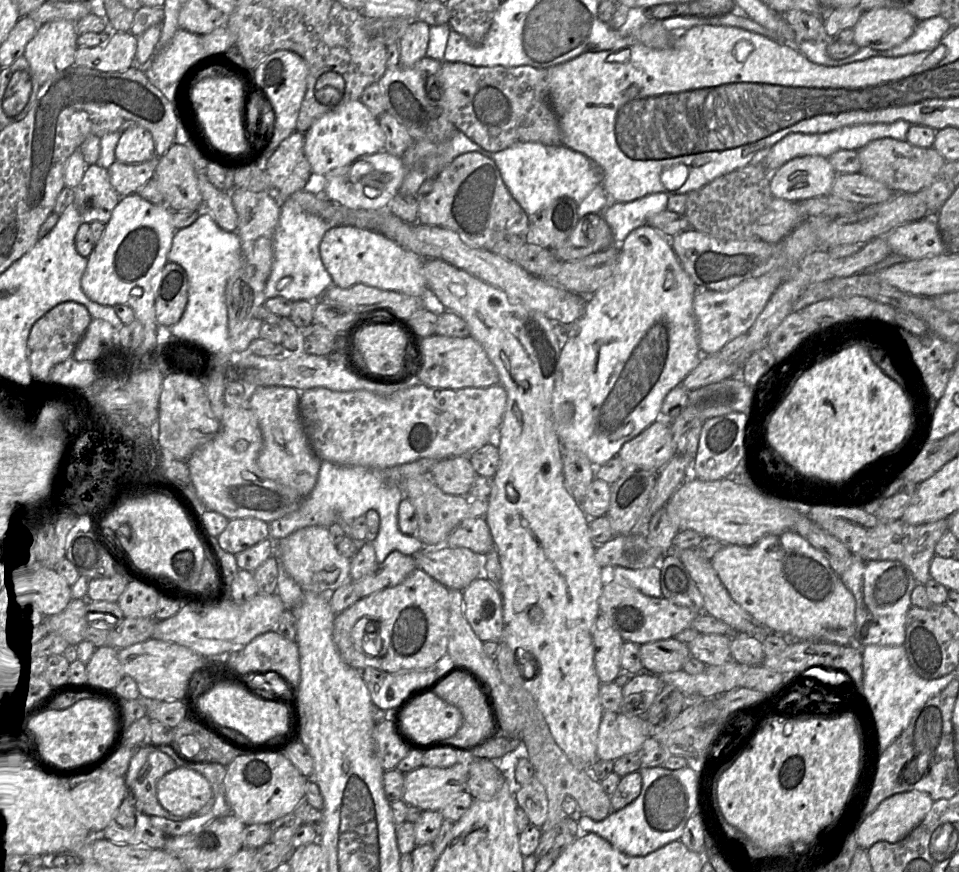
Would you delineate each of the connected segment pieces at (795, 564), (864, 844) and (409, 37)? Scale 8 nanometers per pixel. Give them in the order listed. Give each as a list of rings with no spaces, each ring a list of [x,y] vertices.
[[[796,532],[769,535],[751,546],[725,545],[713,556],[711,564],[731,598],[767,631],[781,634],[790,640],[854,645],[854,596],[822,553]]]
[[[907,791],[894,794],[869,814],[856,831],[856,839],[860,848],[868,850],[878,841],[895,843],[904,839],[930,811],[934,800],[924,792]]]
[[[419,19],[412,20],[399,41],[400,66],[411,67],[426,56],[430,26]]]

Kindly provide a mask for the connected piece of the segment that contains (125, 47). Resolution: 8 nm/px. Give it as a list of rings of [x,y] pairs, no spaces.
[[[110,32],[104,45],[78,47],[75,66],[101,72],[122,72],[135,65],[138,37],[131,32]]]

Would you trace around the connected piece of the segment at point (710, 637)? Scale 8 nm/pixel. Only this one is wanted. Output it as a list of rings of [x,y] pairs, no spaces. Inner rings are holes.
[[[700,633],[688,644],[690,655],[706,666],[718,666],[731,659],[728,635]]]

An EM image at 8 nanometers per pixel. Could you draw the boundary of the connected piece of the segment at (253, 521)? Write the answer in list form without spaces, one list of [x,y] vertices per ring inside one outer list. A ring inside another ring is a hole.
[[[257,518],[229,519],[224,531],[217,537],[220,547],[238,554],[269,538],[269,524]]]

